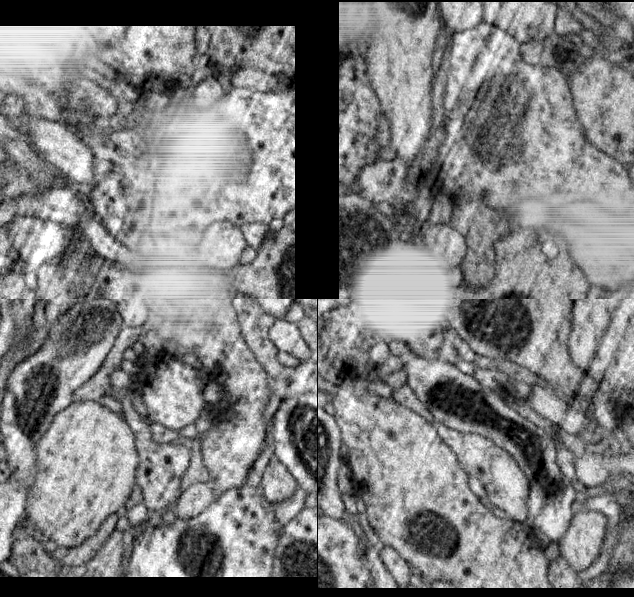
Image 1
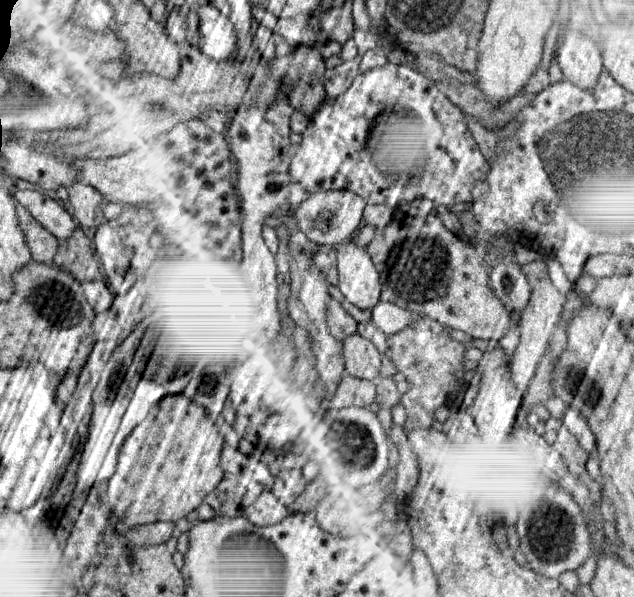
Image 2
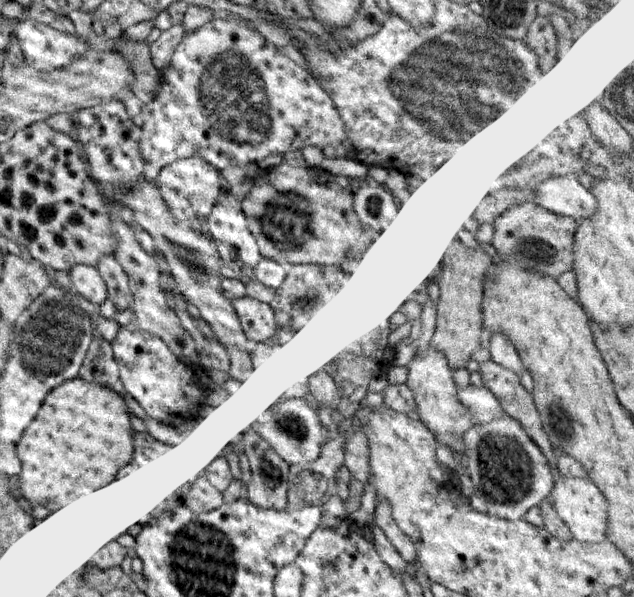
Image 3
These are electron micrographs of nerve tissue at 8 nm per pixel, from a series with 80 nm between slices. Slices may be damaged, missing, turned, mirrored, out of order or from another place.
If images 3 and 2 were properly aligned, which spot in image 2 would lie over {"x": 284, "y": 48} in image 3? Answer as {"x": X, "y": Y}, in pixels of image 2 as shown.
{"x": 458, "y": 103}

